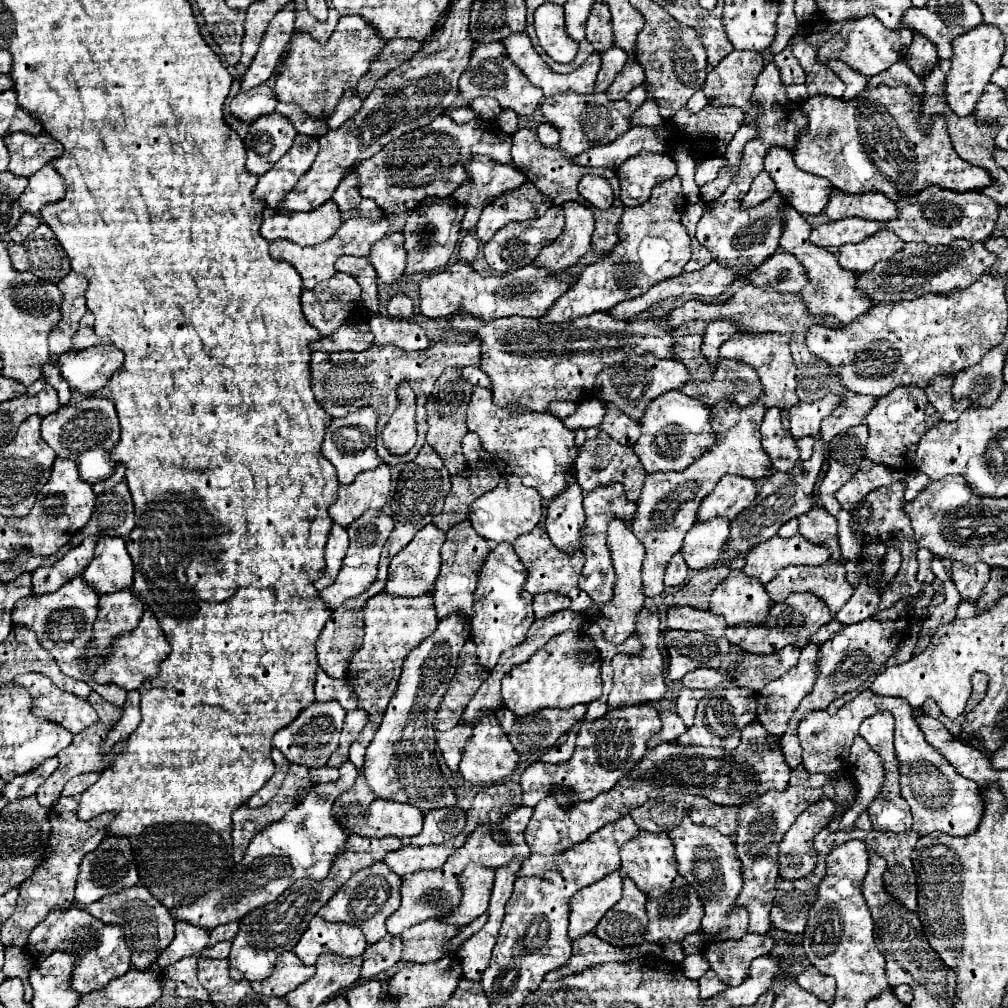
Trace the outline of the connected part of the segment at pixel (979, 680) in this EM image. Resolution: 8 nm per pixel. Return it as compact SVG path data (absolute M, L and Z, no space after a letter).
M976 672L972 676L972 686L974 686L974 696L984 696L988 690L988 676Z

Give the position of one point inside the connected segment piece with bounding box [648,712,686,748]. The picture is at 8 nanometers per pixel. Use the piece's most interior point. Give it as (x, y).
(672, 726)

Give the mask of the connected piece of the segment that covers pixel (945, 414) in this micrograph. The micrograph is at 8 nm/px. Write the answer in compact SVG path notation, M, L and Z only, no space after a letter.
M938 376L932 378L932 384L926 388L926 396L934 406L936 414L944 422L956 422L960 412L971 406L970 399L954 400L952 396L952 380L954 376Z

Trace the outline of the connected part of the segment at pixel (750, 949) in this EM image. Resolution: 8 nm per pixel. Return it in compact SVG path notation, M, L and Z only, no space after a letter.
M744 934L740 940L724 940L706 946L706 958L718 978L728 986L740 986L748 974L750 962L772 952L774 942L768 934Z

